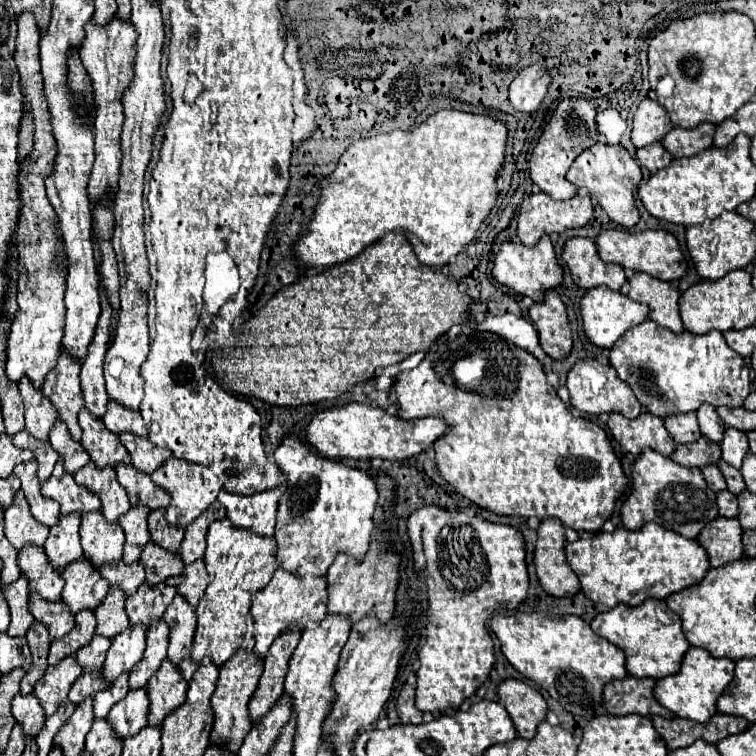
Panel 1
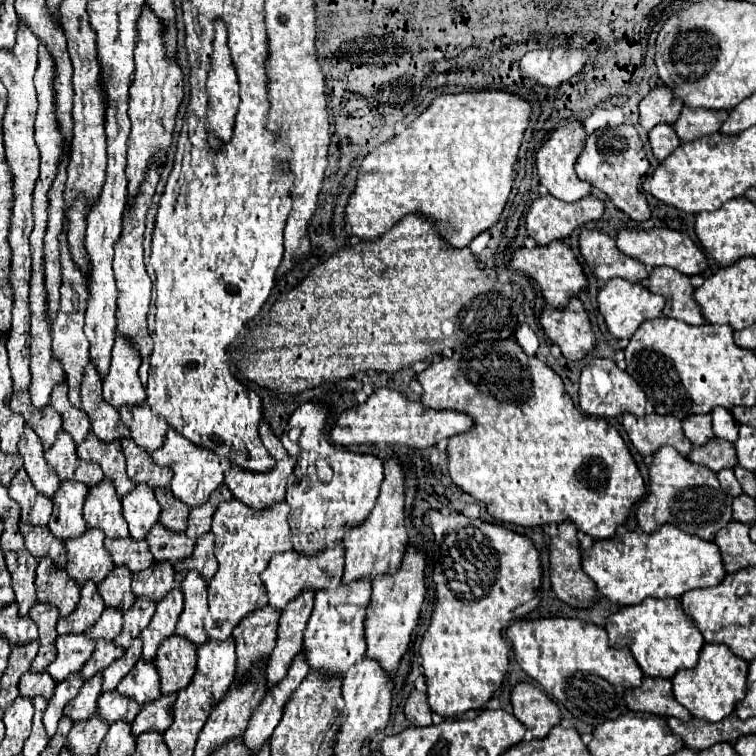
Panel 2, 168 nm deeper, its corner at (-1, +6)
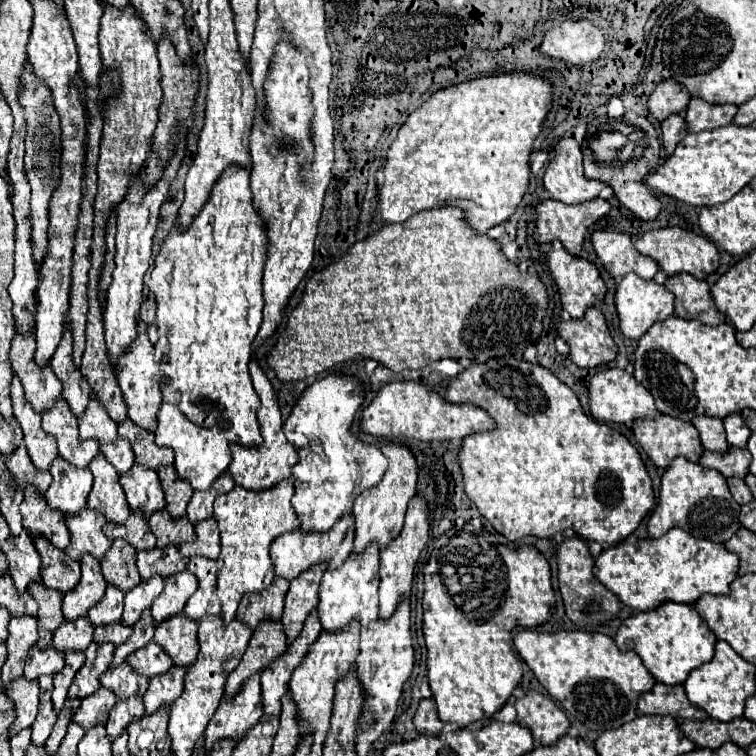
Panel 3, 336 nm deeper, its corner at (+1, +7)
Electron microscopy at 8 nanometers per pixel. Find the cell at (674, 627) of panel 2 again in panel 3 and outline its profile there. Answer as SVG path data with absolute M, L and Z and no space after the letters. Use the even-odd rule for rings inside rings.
M665 602L657 610L637 612L627 618L615 636L615 644L621 652L635 650L657 682L677 686L687 680L691 670L713 658L717 638L693 606Z

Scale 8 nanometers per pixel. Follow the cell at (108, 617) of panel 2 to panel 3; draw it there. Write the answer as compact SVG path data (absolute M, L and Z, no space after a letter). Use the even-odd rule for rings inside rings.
M113 584L107 586L105 596L93 606L89 608L87 616L95 626L103 626L103 624L111 624L115 620L121 620L123 614L123 592L119 588L115 588Z

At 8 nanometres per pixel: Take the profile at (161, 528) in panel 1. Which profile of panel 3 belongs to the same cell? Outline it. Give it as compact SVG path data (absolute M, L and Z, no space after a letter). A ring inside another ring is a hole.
M173 464L167 466L159 466L157 468L163 492L165 492L165 500L167 500L167 512L175 518L181 518L185 514L187 502L193 494L191 484L187 484L187 480L179 480L177 470Z

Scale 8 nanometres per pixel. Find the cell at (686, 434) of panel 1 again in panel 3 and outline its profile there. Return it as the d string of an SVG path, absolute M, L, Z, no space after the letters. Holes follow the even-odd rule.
M699 416L693 420L693 424L701 434L701 444L705 450L711 450L711 452L727 452L729 450L721 418Z

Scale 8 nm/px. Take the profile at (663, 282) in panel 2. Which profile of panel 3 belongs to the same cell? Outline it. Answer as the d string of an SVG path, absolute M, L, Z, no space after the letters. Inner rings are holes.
M691 274L671 276L665 284L675 294L675 314L685 320L701 320L703 324L721 324L727 320L723 312L717 310L711 288L705 280Z

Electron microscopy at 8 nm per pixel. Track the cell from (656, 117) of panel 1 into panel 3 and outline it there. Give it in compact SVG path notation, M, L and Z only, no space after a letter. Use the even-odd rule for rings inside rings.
M675 78L663 80L649 98L649 112L657 120L665 120L671 114L681 114L687 110L691 94L685 86L681 86Z

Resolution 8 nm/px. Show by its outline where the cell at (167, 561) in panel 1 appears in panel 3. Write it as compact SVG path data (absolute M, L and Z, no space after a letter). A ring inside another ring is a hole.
M157 510L149 516L151 532L157 536L157 548L165 548L167 544L183 544L195 540L195 528L187 516L171 518L165 510Z

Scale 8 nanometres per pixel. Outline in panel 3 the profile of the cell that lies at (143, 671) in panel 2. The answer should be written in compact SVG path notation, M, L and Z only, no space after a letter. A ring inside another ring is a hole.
M151 640L151 644L147 644L145 648L139 648L135 650L127 662L137 670L137 672L143 672L145 676L153 678L153 676L159 676L163 672L167 672L171 666L173 666L173 660L165 654L165 650L155 644Z

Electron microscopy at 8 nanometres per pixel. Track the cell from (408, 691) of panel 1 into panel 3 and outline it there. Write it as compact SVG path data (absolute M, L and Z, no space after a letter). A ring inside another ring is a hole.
M421 700L417 714L413 718L413 724L419 734L425 736L439 736L443 730L443 722L437 716L437 706L433 700Z

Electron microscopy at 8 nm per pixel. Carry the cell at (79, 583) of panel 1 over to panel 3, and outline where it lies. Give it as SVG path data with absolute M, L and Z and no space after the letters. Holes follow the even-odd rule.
M83 508L77 514L65 514L67 528L71 532L71 544L67 546L67 554L73 560L79 560L83 554L93 554L95 558L103 558L111 548L111 540L103 534L103 524L107 522L103 512L95 512L91 508Z

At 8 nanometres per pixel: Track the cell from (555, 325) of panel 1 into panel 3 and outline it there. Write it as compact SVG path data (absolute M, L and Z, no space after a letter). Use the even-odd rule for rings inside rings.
M591 308L583 320L561 320L559 336L571 346L571 360L581 368L597 368L617 358L605 316Z

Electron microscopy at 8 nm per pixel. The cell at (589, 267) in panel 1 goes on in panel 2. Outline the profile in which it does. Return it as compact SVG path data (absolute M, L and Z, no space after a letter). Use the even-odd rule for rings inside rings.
M583 229L579 235L579 251L589 271L601 281L621 277L621 279L639 283L639 281L645 281L649 275L643 263L615 249L615 239L611 239L601 231Z

